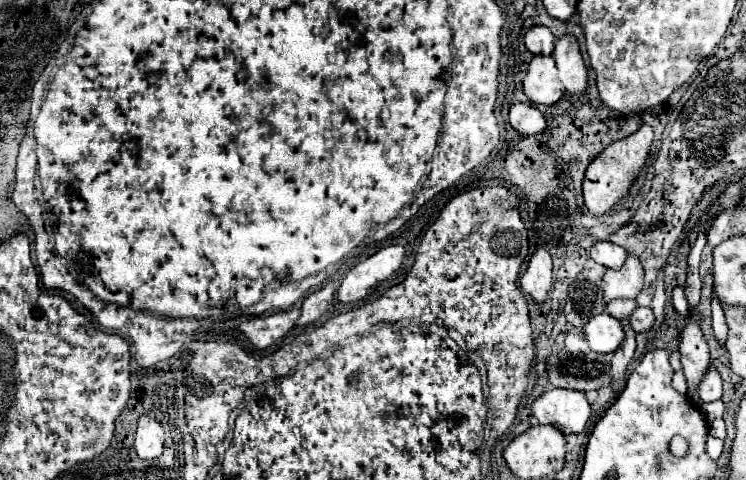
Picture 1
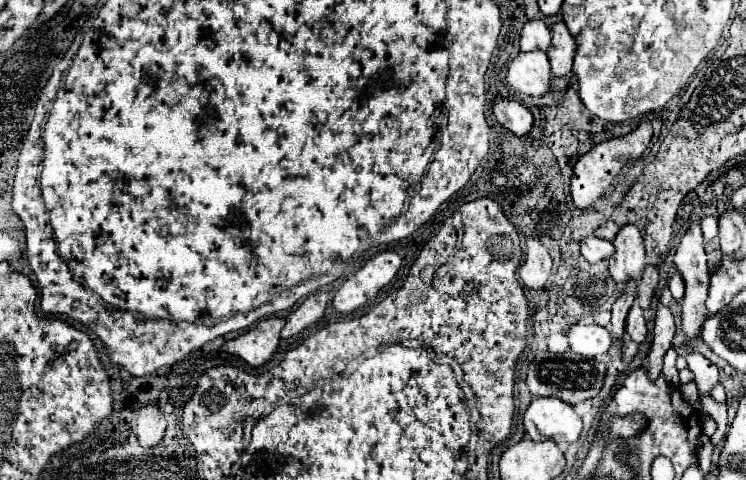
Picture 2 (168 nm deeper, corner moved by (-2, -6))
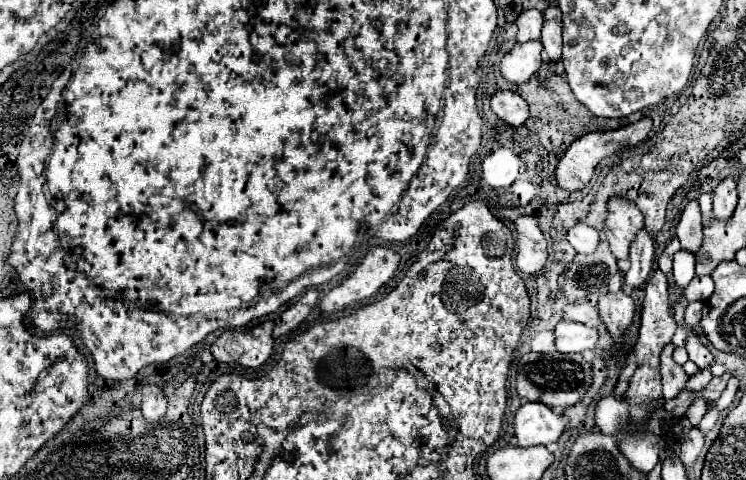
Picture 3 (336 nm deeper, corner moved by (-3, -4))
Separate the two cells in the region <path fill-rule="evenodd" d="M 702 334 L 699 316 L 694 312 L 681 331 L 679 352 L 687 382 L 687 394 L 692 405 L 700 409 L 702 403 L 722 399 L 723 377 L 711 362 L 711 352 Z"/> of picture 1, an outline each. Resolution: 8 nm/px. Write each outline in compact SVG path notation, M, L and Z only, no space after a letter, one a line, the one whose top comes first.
M693 312L688 324L681 331L679 352L682 370L687 382L687 394L685 396L698 409L702 407L703 402L697 395L697 389L700 387L700 381L704 378L705 372L708 372L709 368L713 366L711 352L709 352L706 341L702 334L699 316Z
M713 365L708 372L705 372L704 378L700 381L700 387L697 389L697 395L703 403L722 399L723 377L718 373L716 366Z

